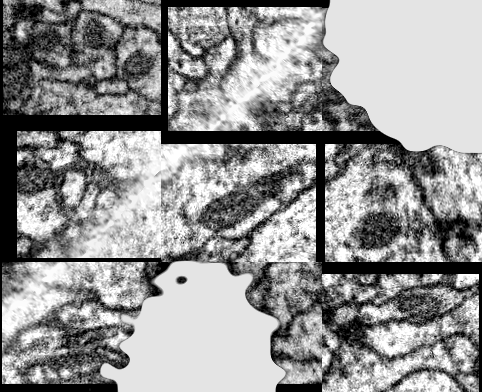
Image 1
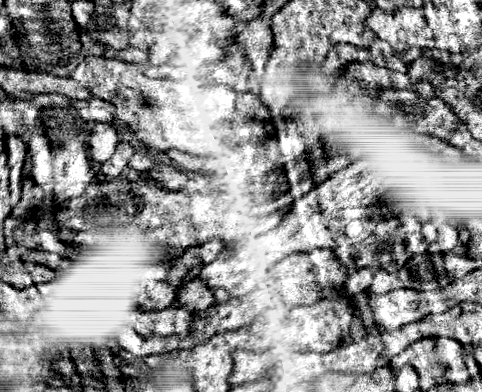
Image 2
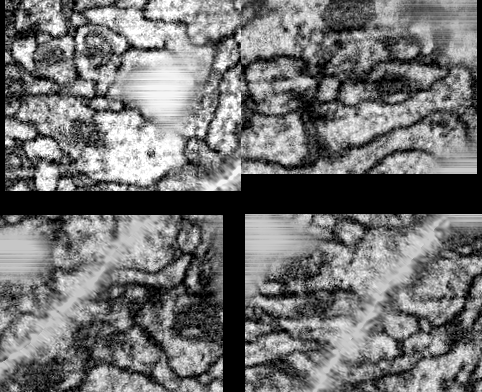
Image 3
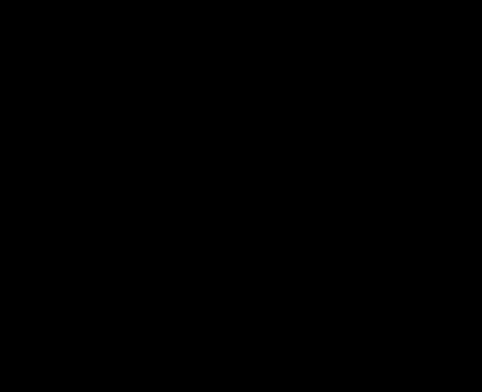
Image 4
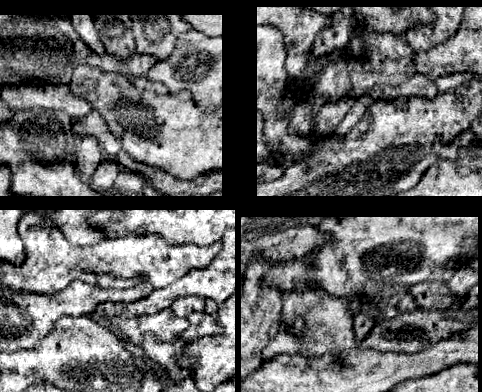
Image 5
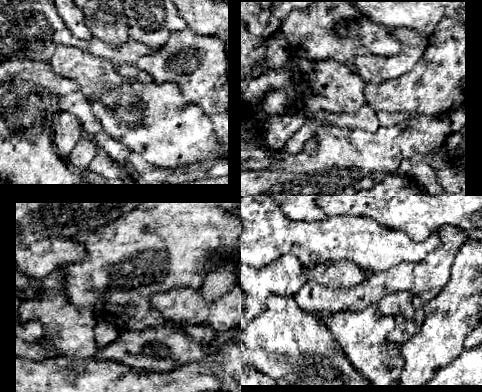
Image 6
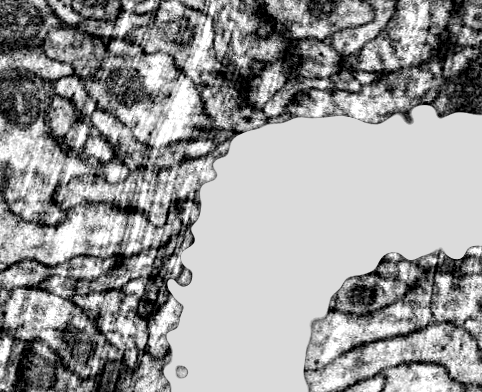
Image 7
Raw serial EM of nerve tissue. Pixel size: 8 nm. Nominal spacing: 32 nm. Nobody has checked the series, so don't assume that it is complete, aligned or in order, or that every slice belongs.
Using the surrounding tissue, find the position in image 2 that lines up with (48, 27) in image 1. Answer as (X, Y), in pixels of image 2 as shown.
(106, 10)

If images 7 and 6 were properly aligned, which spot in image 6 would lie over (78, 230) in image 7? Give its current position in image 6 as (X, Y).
(340, 231)

